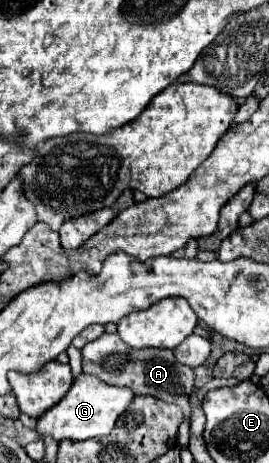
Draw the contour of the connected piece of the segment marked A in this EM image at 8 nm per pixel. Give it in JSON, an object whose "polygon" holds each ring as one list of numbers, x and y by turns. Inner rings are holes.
{"polygon":[[102,333,82,349,82,371,92,373,104,383,130,387,136,395,152,395,166,403,180,405,188,417,188,397,194,389,194,371,176,361,170,349,134,349,126,345,118,333]]}

